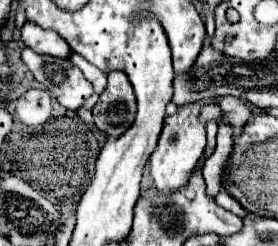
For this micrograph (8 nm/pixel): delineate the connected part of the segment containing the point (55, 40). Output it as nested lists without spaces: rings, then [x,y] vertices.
[[[26,22],[22,28],[22,40],[28,48],[32,48],[38,54],[48,54],[48,56],[58,56],[58,58],[68,58],[70,56],[70,46],[66,44],[64,38],[50,30],[42,30],[34,22]]]

